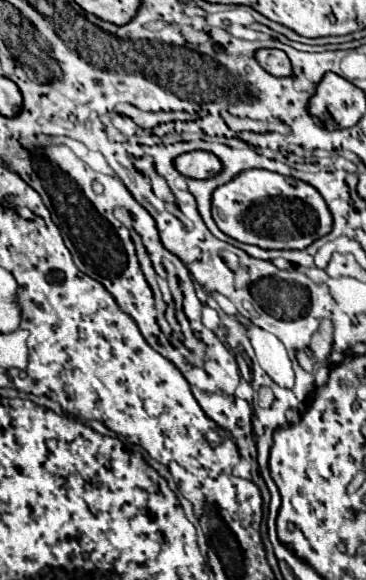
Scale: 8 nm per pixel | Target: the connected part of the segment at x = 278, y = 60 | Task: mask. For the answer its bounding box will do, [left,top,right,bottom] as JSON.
[257,50,293,76]

